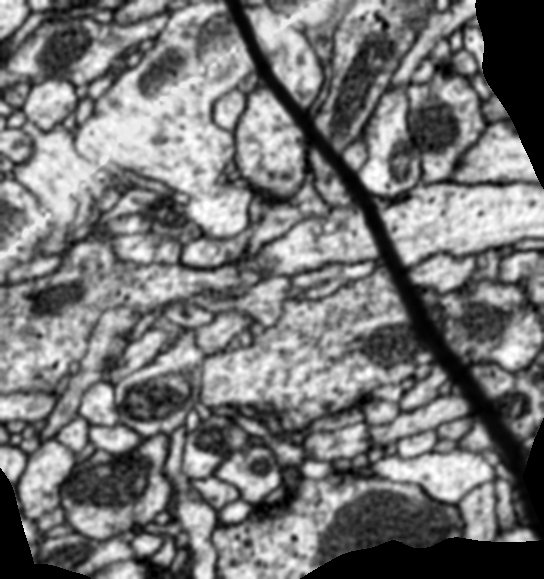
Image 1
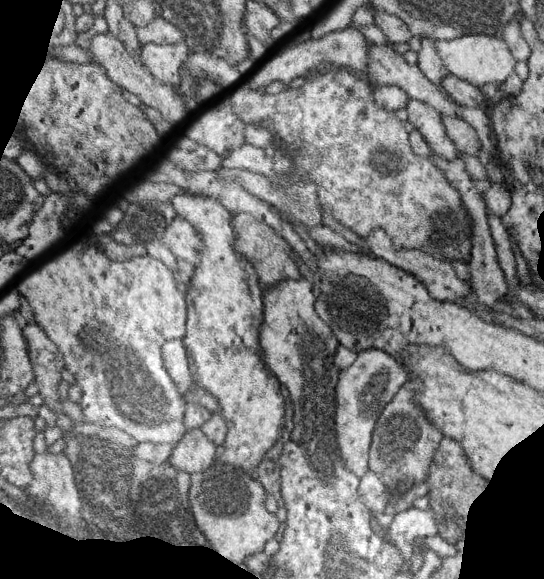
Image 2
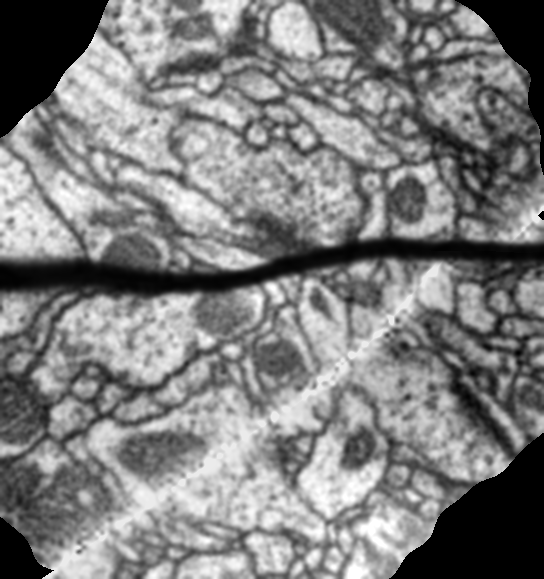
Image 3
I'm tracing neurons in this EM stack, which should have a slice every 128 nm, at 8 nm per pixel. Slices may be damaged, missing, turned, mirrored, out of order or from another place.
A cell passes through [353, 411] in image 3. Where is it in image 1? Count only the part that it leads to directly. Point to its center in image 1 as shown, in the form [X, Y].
[57, 176]

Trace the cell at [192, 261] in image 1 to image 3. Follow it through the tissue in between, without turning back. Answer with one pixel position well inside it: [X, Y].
[142, 342]

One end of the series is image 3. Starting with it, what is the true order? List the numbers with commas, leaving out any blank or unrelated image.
3, 2, 1

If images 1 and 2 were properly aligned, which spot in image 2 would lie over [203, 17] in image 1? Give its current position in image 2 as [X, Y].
[113, 420]

